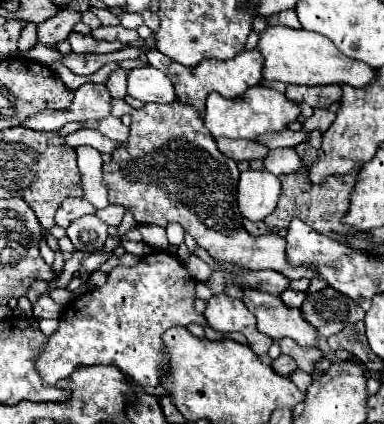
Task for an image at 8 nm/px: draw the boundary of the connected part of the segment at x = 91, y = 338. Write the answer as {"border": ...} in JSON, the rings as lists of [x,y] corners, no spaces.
{"border":[[[157,250],[149,256],[141,258],[135,266],[117,266],[109,272],[107,282],[101,288],[95,288],[91,292],[81,294],[73,306],[63,314],[59,320],[59,328],[47,338],[47,342],[41,346],[41,352],[35,360],[35,368],[39,376],[47,384],[55,384],[57,380],[63,380],[75,372],[79,366],[91,366],[91,364],[111,364],[117,366],[125,376],[129,376],[135,384],[139,384],[145,392],[153,396],[165,396],[165,388],[161,386],[161,368],[163,368],[163,342],[161,336],[173,326],[189,326],[191,322],[203,324],[205,316],[197,314],[193,310],[195,300],[195,280],[189,276],[187,268],[169,252]]]}

